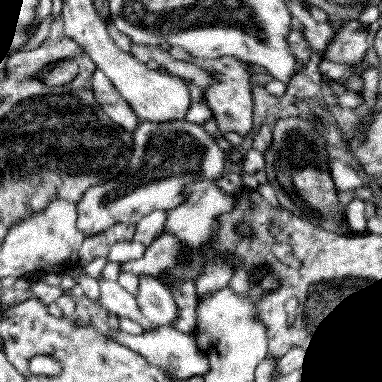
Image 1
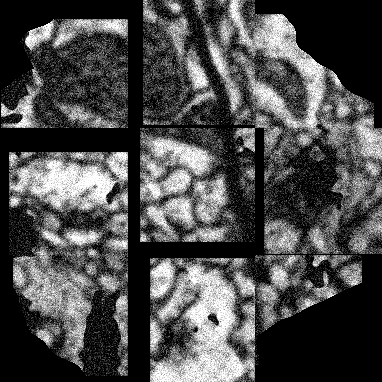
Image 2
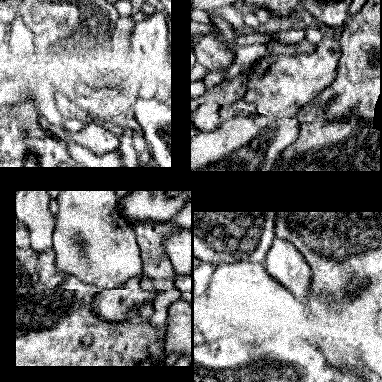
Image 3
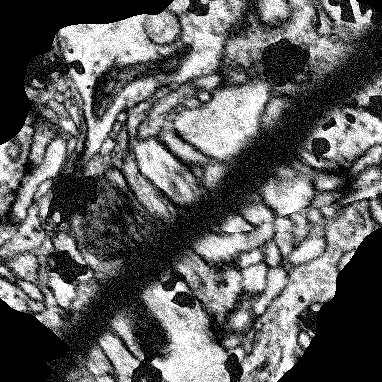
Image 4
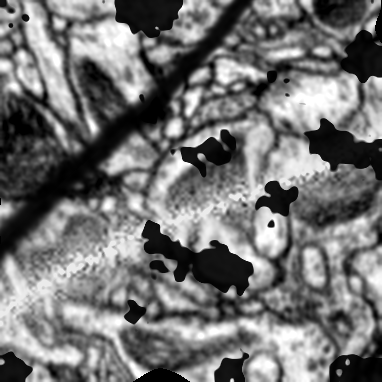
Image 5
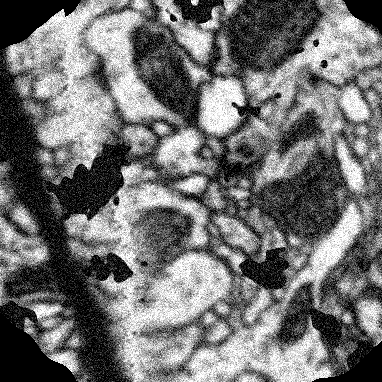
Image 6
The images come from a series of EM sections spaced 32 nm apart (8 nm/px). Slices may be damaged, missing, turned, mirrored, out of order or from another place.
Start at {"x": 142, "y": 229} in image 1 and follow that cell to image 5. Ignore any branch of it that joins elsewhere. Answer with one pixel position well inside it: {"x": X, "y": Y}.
{"x": 175, "y": 129}

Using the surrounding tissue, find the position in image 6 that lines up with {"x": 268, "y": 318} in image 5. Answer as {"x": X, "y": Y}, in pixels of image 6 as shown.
{"x": 204, "y": 355}

